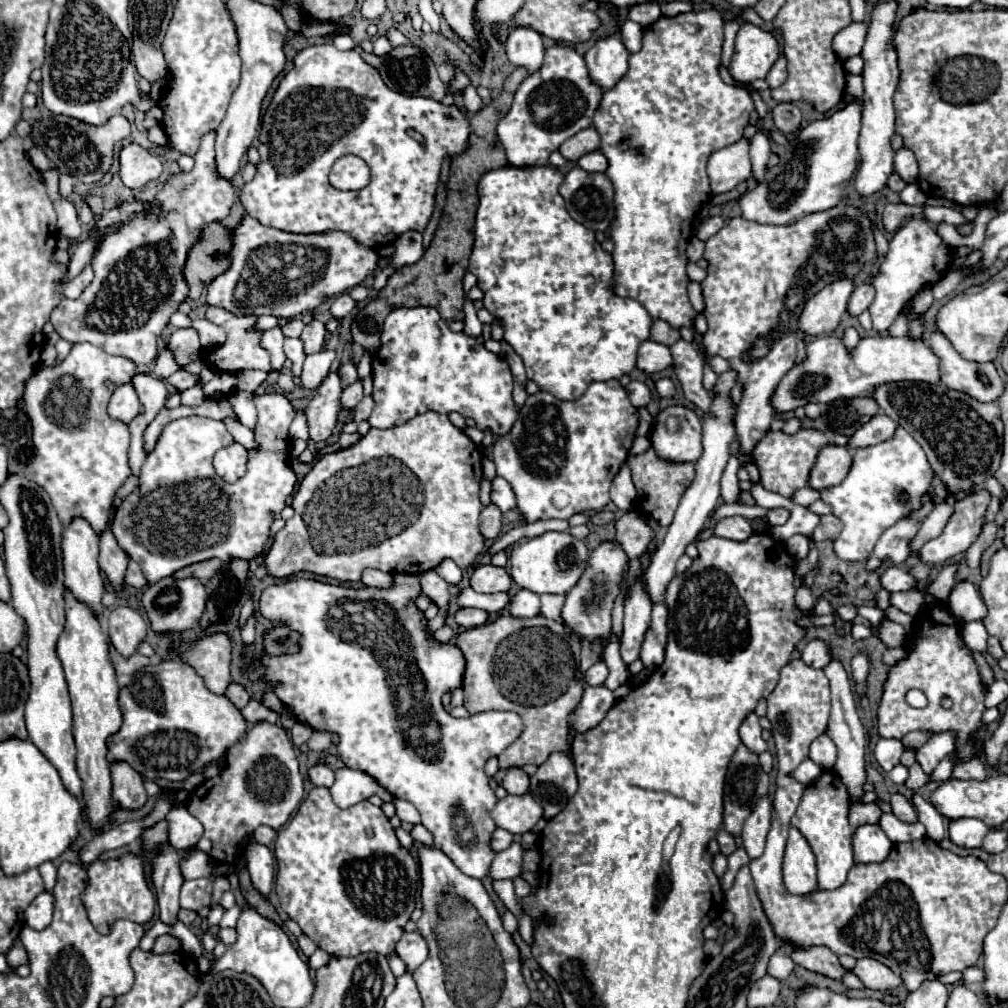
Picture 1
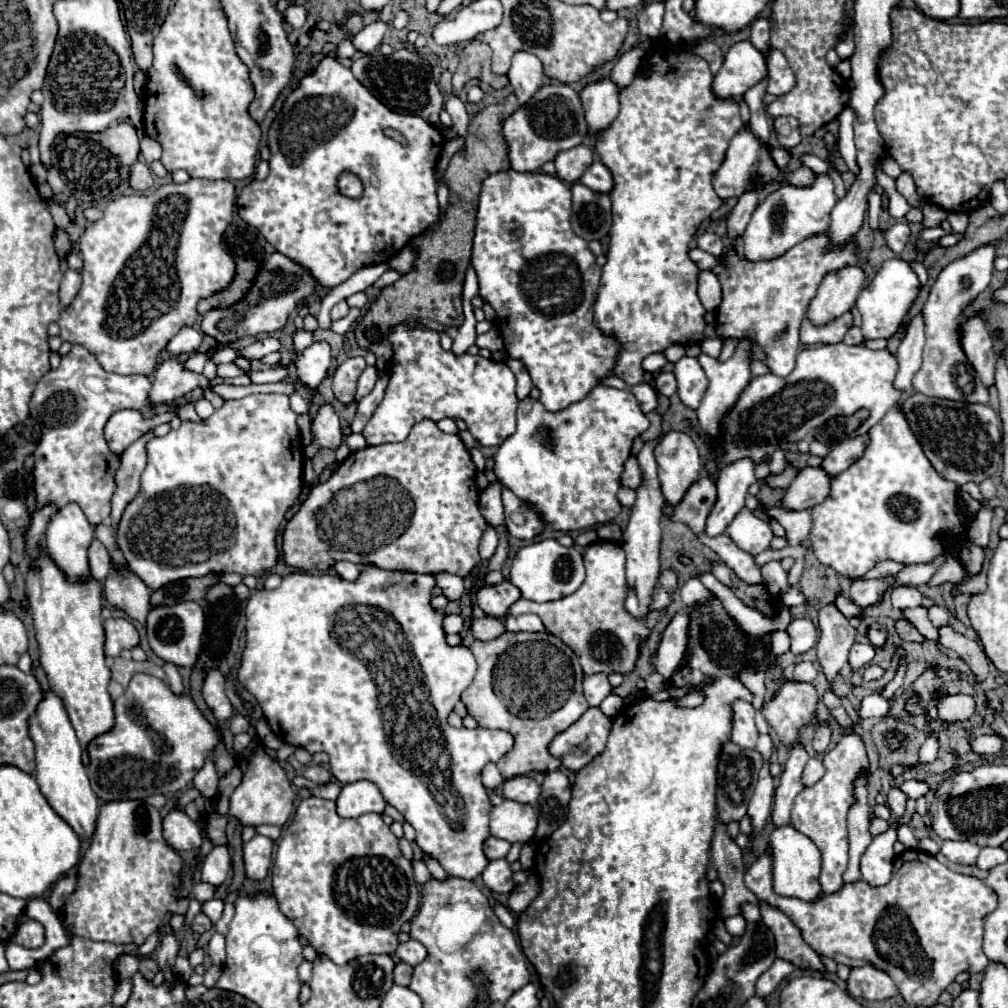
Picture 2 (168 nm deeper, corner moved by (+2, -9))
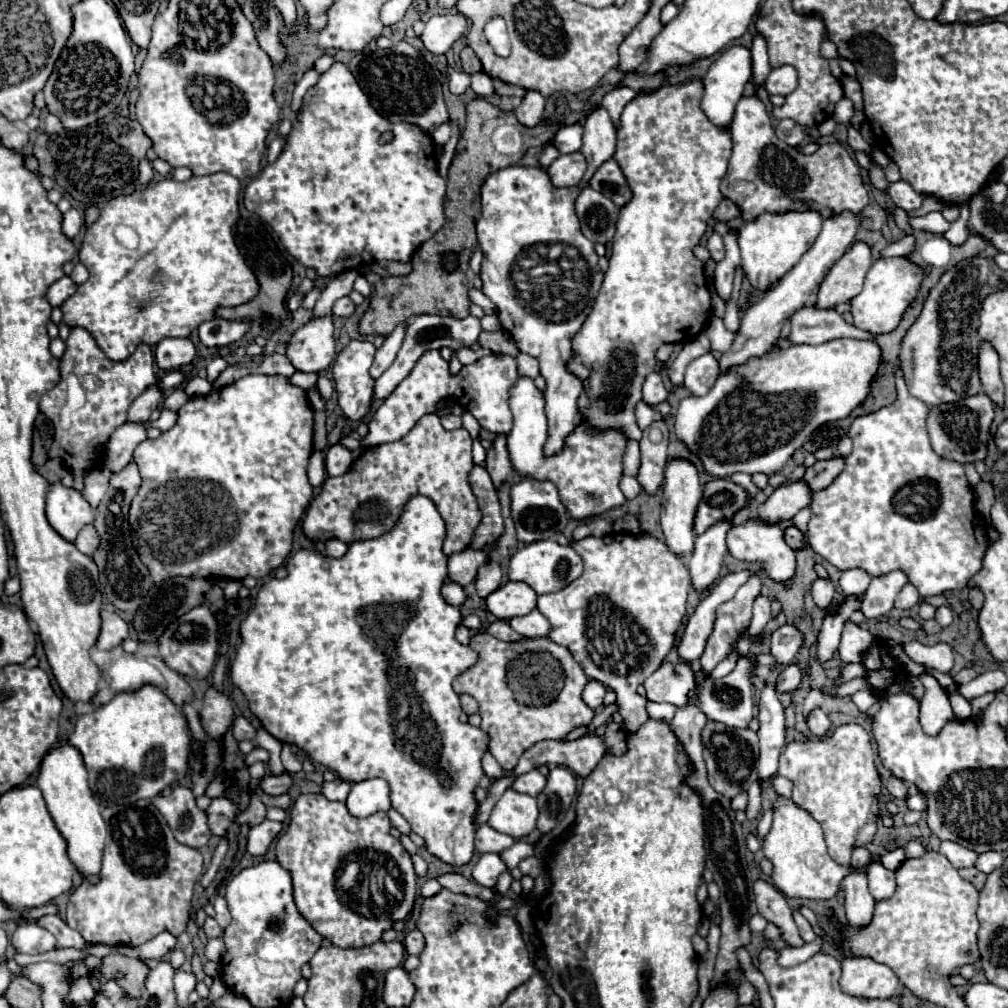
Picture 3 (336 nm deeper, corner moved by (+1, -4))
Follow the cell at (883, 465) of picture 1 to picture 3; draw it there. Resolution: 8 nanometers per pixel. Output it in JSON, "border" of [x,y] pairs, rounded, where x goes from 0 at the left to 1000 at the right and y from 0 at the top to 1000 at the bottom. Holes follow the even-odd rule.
{"border":[[[889,367],[889,385],[891,385],[891,395],[889,399],[885,399],[883,403],[877,403],[873,405],[871,409],[865,409],[861,413],[853,413],[845,419],[843,427],[841,427],[841,433],[845,435],[847,438],[847,446],[845,450],[839,454],[839,462],[837,466],[833,468],[833,472],[817,486],[813,488],[808,488],[806,490],[806,500],[804,500],[804,506],[806,506],[806,514],[804,514],[804,520],[802,520],[802,542],[812,548],[815,554],[819,554],[823,560],[827,560],[829,563],[833,565],[843,565],[843,563],[855,563],[859,565],[863,571],[877,571],[885,565],[893,565],[901,571],[903,579],[907,579],[913,587],[915,593],[921,593],[921,591],[929,591],[929,589],[935,589],[935,587],[950,587],[954,585],[960,575],[974,563],[974,548],[978,548],[980,544],[980,530],[978,530],[978,520],[974,514],[968,512],[968,504],[966,504],[966,486],[960,478],[960,474],[956,472],[956,464],[954,460],[948,460],[946,456],[937,456],[935,452],[929,452],[929,448],[925,446],[923,442],[923,435],[921,435],[921,427],[919,427],[919,415],[921,415],[921,403],[913,397],[909,397],[903,389],[901,389],[901,383],[897,381],[895,377],[895,369]]]}

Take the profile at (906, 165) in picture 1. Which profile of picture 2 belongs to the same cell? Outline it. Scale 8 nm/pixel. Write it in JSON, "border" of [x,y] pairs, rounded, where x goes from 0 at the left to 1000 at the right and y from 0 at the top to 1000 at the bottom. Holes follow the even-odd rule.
{"border":[[[896,170],[896,172],[888,178],[888,182],[890,182],[890,189],[900,197],[902,203],[906,203],[906,205],[914,205],[914,203],[916,203],[916,197],[910,193],[910,189],[908,189],[908,180],[906,180],[906,176],[904,176],[902,172]]]}

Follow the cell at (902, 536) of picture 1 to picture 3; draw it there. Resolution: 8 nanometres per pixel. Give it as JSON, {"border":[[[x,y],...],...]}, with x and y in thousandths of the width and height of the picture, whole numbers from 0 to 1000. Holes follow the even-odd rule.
{"border":[[[847,595],[847,597],[839,597],[829,611],[823,611],[823,613],[817,613],[817,619],[815,623],[812,625],[812,631],[810,631],[810,657],[819,657],[827,651],[827,647],[831,645],[831,639],[833,639],[833,629],[835,629],[835,623],[837,623],[837,615],[847,607],[851,605],[855,599],[855,595]]]}

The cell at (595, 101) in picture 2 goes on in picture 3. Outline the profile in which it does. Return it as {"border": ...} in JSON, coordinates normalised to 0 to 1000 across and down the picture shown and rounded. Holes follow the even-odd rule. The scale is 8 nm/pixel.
{"border":[[[591,107],[579,121],[579,145],[575,149],[583,161],[583,169],[573,187],[581,187],[591,167],[605,159],[611,151],[611,127],[599,107]]]}

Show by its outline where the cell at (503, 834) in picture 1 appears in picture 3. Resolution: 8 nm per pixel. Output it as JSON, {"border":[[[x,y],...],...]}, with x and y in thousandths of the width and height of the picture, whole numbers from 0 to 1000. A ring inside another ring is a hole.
{"border":[[[480,817],[472,823],[472,829],[470,829],[470,839],[474,845],[492,845],[496,847],[498,843],[506,841],[510,837],[510,831],[504,829],[504,827],[498,827],[498,825],[492,825],[488,819]]]}

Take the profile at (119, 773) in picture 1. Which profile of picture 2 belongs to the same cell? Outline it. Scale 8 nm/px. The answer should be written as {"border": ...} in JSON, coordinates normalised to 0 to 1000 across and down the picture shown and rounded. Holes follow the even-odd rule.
{"border":[[[112,795],[104,797],[98,805],[96,822],[92,826],[90,838],[84,844],[80,858],[76,860],[76,882],[68,888],[64,896],[64,912],[72,926],[92,934],[108,936],[144,936],[150,926],[154,926],[162,910],[172,904],[184,908],[188,902],[188,892],[176,892],[174,880],[178,878],[180,850],[164,836],[160,828],[160,809],[154,801],[144,795]]]}

